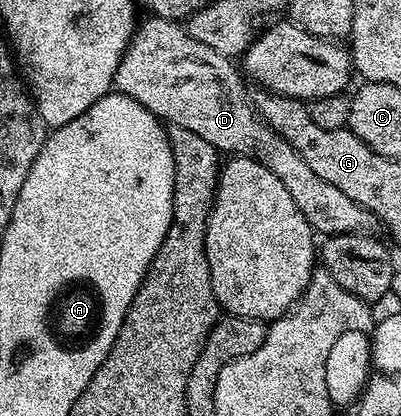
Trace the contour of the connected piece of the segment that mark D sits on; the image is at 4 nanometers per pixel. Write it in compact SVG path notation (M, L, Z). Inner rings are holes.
M156 16L146 19L146 22L144 19L134 30L125 55L121 57L121 63L113 77L116 93L139 100L139 104L143 104L143 108L160 118L162 123L187 128L198 136L203 136L203 140L207 140L207 144L214 146L218 152L229 156L256 158L262 162L271 172L275 172L275 176L279 176L279 180L283 180L283 188L291 192L291 200L295 200L299 212L303 212L307 224L311 224L318 235L373 234L378 229L378 220L370 210L355 204L355 200L339 192L335 184L327 184L327 180L321 179L307 165L307 160L303 160L303 156L299 156L299 152L295 152L295 148L291 148L291 144L287 144L283 136L279 136L279 132L275 132L262 120L254 99L251 94L249 98L248 92L245 91L246 79L234 59L215 52L215 48L207 48L207 44L201 43L200 40L195 40L195 36L186 32L180 21Z

